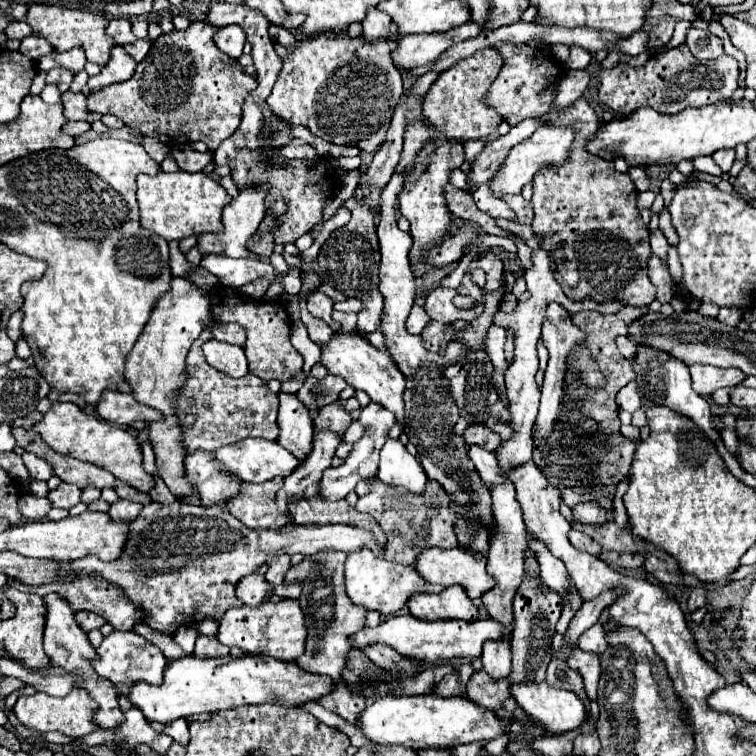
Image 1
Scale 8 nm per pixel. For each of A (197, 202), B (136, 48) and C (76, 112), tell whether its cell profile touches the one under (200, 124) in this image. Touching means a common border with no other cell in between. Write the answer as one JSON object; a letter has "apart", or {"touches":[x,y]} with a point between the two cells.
{"A":"apart","B":{"touches":[147,53]},"C":{"touches":[91,110]}}

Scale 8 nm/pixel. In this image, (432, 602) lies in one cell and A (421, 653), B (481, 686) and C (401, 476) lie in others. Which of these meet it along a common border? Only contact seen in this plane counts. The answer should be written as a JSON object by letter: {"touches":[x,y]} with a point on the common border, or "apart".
{"A":{"touches":[442,619]},"B":"apart","C":"apart"}

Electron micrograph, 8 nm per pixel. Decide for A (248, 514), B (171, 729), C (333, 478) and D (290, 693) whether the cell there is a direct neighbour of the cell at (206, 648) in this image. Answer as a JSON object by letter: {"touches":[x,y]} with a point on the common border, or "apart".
{"A":"apart","B":"apart","C":"apart","D":{"touches":[210,658]}}

